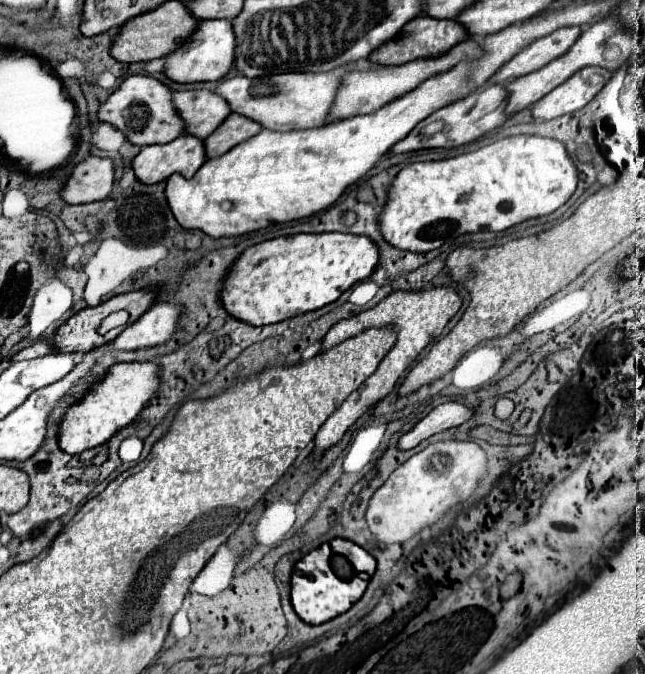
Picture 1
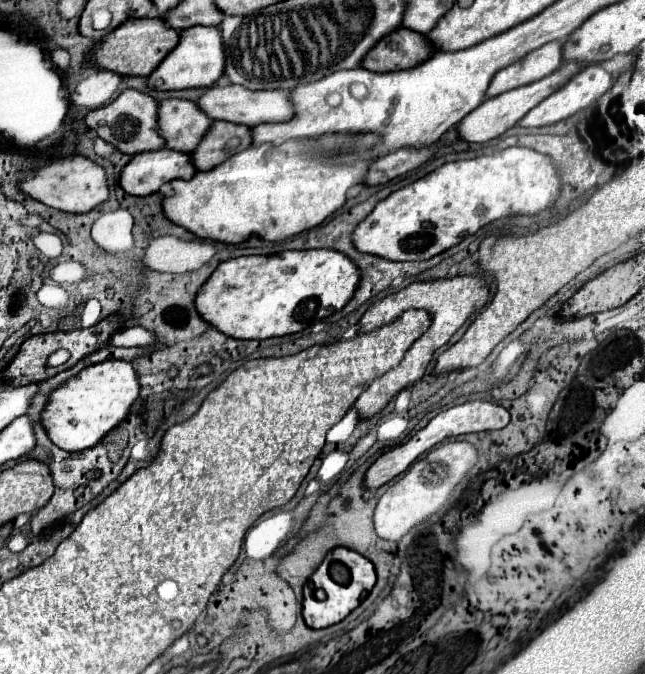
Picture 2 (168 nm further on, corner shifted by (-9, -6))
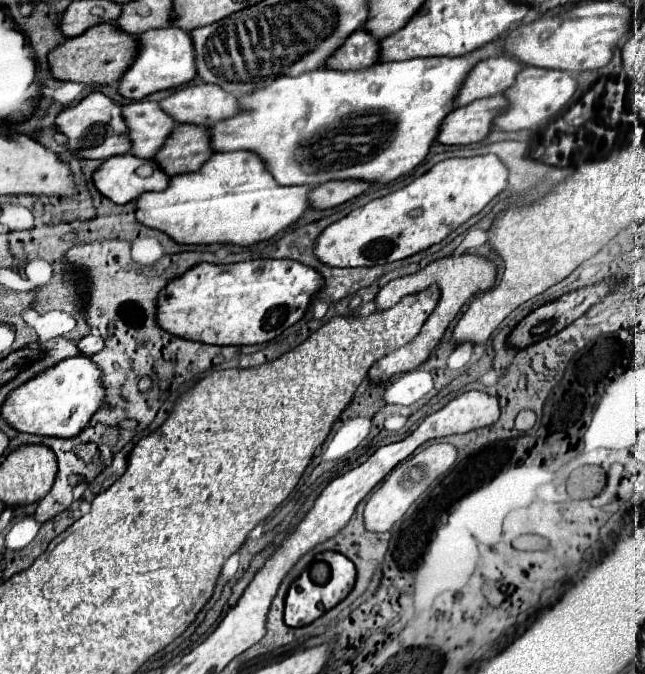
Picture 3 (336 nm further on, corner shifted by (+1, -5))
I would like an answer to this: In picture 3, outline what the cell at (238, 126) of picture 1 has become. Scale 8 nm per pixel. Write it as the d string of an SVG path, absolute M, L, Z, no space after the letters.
M176 125L154 161L168 171L168 177L198 171L212 155L208 129L200 125Z

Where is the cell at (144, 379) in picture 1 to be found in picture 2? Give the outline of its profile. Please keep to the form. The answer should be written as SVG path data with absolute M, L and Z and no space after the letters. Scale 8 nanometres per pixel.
M106 360L84 368L78 376L54 390L42 414L42 424L58 448L66 452L84 452L86 448L94 448L106 432L126 420L126 414L130 414L130 406L136 402L138 394L140 384L136 368L124 360Z

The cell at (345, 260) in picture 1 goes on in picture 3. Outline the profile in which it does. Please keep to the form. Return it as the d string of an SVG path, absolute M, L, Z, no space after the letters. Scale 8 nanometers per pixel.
M258 259L232 265L212 265L200 263L186 271L180 279L172 279L164 291L158 295L158 323L170 335L182 335L182 339L192 339L208 345L256 345L278 337L284 329L294 325L306 313L310 299L324 285L320 273L314 269L290 261L290 259Z

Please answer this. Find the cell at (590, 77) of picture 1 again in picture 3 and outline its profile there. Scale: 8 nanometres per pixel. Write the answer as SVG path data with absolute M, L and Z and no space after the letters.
M524 67L520 75L516 75L516 83L504 91L508 95L508 111L496 117L494 127L502 131L520 131L520 129L534 129L542 125L546 119L554 117L574 95L578 83L576 75L568 71L552 71L552 69L538 69L538 67Z

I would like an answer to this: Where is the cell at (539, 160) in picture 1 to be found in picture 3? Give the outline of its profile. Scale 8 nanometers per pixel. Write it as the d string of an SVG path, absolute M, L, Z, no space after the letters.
M496 155L446 159L410 185L374 199L328 225L314 243L314 255L330 267L372 267L410 257L440 243L454 229L480 213L508 183L508 169Z

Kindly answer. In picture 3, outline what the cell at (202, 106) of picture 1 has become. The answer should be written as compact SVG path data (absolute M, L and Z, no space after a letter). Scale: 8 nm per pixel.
M156 101L128 103L122 107L122 115L128 123L128 139L132 139L130 153L140 159L152 159L178 125Z

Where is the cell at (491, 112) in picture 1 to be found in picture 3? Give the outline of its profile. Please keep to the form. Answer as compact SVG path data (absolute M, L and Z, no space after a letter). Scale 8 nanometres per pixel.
M328 181L324 185L318 185L312 189L312 195L308 197L308 203L312 209L332 209L336 205L342 205L360 193L364 193L370 187L366 181Z

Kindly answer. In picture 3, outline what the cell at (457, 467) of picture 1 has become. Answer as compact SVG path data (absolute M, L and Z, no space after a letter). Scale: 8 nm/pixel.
M434 443L426 449L422 449L420 453L412 455L410 459L402 461L400 465L396 465L392 469L392 473L382 479L380 487L376 487L374 493L370 495L370 499L366 501L366 507L364 507L364 525L366 525L366 529L376 531L376 533L388 531L408 511L408 507L418 499L418 495L424 493L436 477L444 475L454 465L456 453L458 451L456 451L454 445Z

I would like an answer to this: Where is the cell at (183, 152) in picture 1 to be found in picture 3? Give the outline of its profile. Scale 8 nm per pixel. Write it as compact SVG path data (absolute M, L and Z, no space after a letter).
M134 155L110 157L94 171L94 185L104 197L118 205L130 203L146 191L164 191L170 181L168 175L156 167L150 177L140 177L136 169L142 165L144 159L138 159Z

